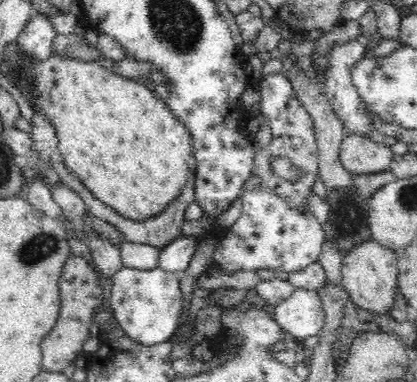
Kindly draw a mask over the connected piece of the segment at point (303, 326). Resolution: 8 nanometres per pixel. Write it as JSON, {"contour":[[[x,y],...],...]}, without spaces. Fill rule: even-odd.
{"contour":[[[297,288],[272,311],[283,330],[302,341],[317,336],[325,325],[325,310],[315,290]]]}

